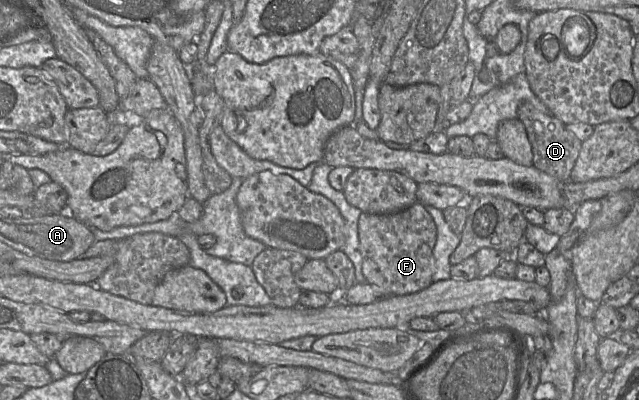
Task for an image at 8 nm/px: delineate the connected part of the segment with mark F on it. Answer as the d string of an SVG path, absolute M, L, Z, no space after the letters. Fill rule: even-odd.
M416 202L389 214L362 212L358 219L359 250L365 281L390 295L418 292L433 283L437 229L426 206Z

